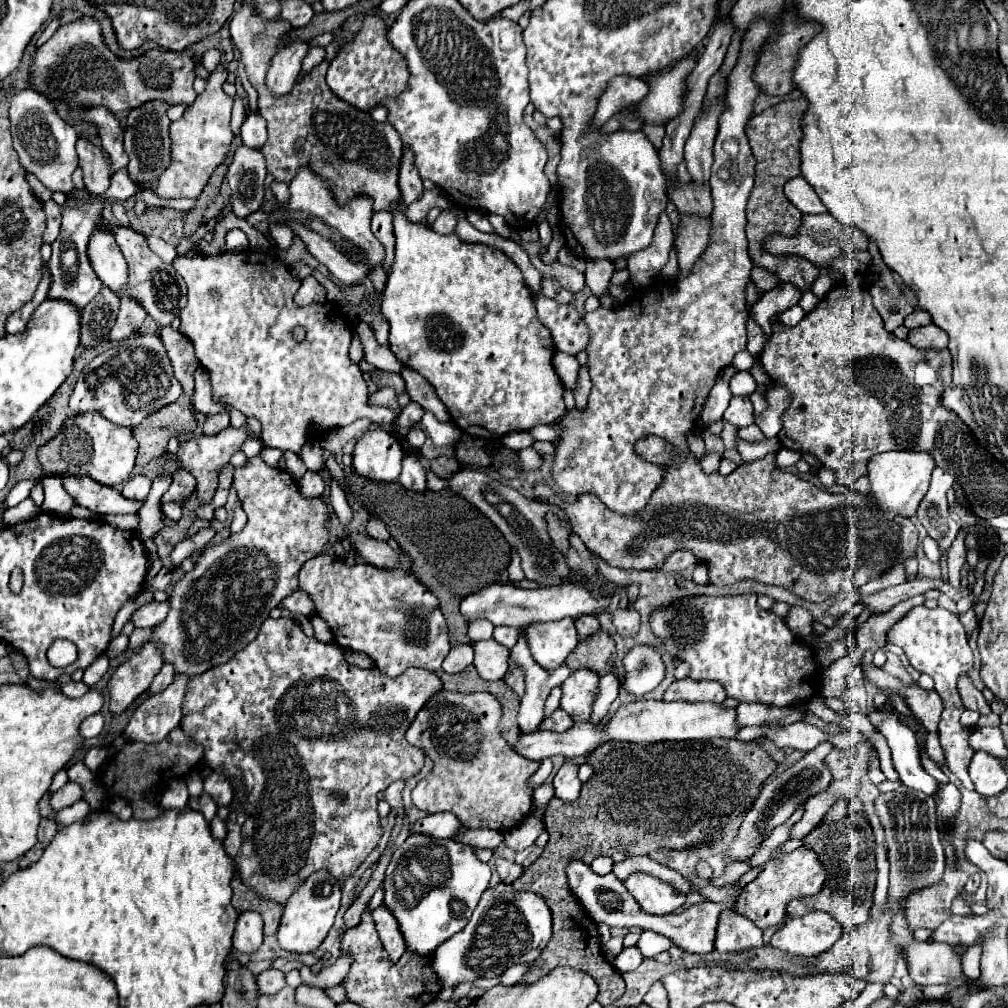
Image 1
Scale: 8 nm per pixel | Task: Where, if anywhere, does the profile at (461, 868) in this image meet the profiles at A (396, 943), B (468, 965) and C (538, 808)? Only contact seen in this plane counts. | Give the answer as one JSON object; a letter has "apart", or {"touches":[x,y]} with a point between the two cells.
{"A":{"touches":[397,925]},"B":{"touches":[465,924]},"C":"apart"}

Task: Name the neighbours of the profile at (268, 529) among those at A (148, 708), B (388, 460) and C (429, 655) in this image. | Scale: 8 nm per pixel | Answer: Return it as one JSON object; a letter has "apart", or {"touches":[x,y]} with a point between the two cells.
{"A":{"touches":[183,675]},"B":"apart","C":{"touches":[303,565]}}

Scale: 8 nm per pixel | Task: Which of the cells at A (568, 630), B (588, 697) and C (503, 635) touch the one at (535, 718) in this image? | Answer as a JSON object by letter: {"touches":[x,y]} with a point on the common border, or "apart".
{"A":{"touches":[535,659]},"B":{"touches":[566,677]},"C":{"touches":[517,640]}}

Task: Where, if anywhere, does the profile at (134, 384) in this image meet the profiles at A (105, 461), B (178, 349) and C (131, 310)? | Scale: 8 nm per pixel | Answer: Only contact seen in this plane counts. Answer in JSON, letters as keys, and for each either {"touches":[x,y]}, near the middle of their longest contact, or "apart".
{"A":{"touches":[104,417]},"B":{"touches":[171,362]},"C":{"touches":[127,337]}}

